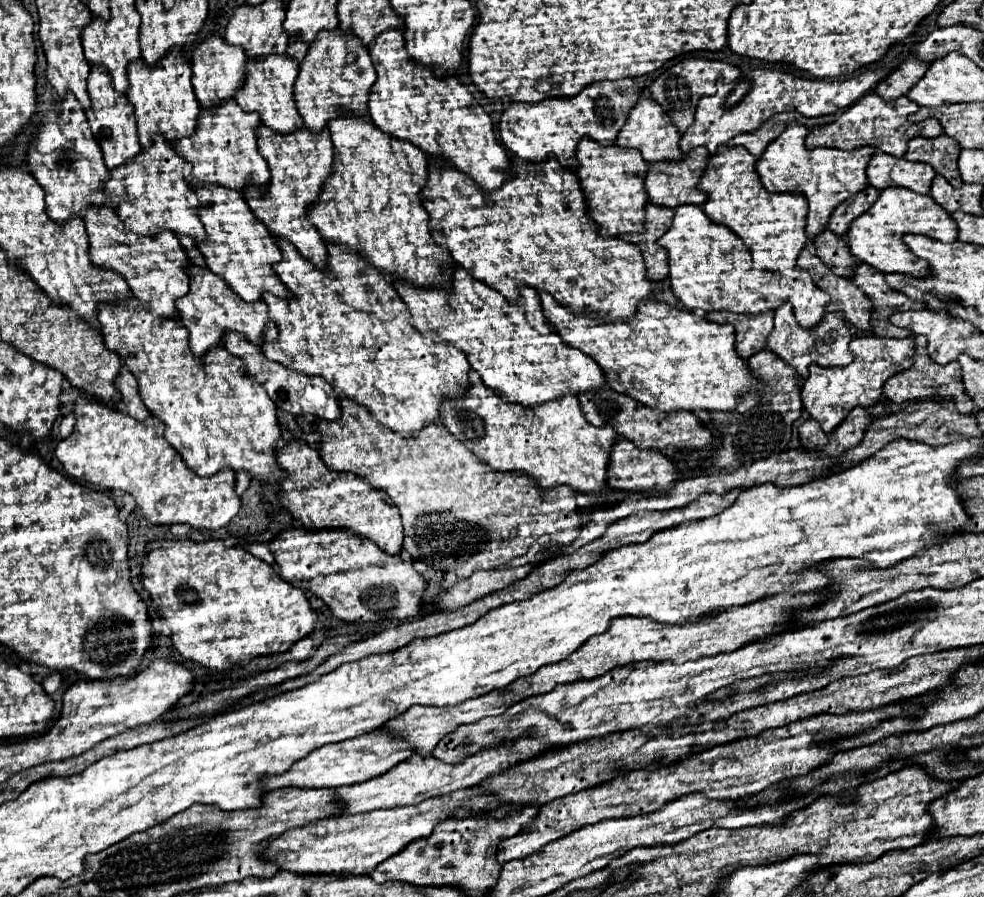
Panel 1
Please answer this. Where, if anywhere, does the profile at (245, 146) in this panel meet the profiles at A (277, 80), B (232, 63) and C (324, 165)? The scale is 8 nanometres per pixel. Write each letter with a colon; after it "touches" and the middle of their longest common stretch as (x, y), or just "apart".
A: touches (248, 110)
B: touches (217, 108)
C: touches (265, 160)

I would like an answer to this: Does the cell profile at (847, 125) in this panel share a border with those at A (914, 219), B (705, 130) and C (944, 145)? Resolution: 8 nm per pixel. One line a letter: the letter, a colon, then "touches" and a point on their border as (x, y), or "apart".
A: apart
B: touches (857, 99)
C: touches (917, 137)

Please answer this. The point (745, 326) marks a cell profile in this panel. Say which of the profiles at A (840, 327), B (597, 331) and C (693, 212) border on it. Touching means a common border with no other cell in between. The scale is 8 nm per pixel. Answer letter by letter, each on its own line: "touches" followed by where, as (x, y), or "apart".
A: touches (771, 329)
B: touches (734, 335)
C: touches (740, 312)

